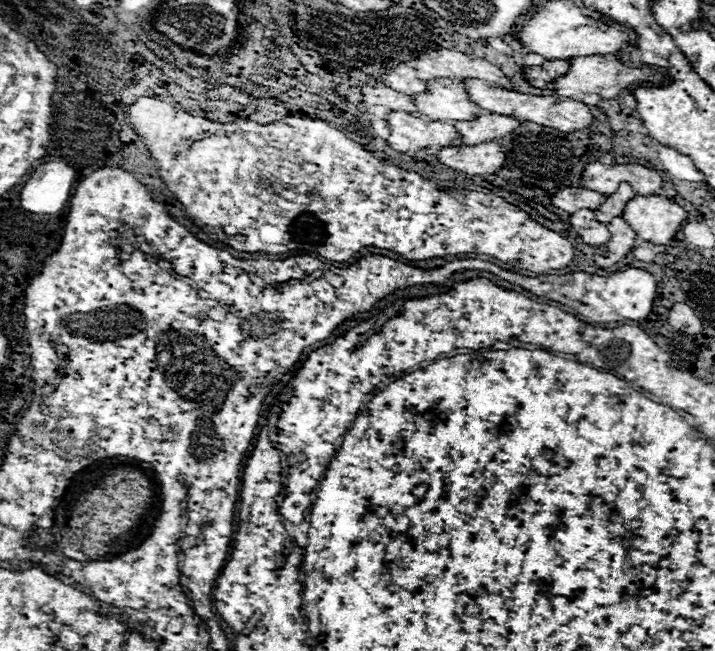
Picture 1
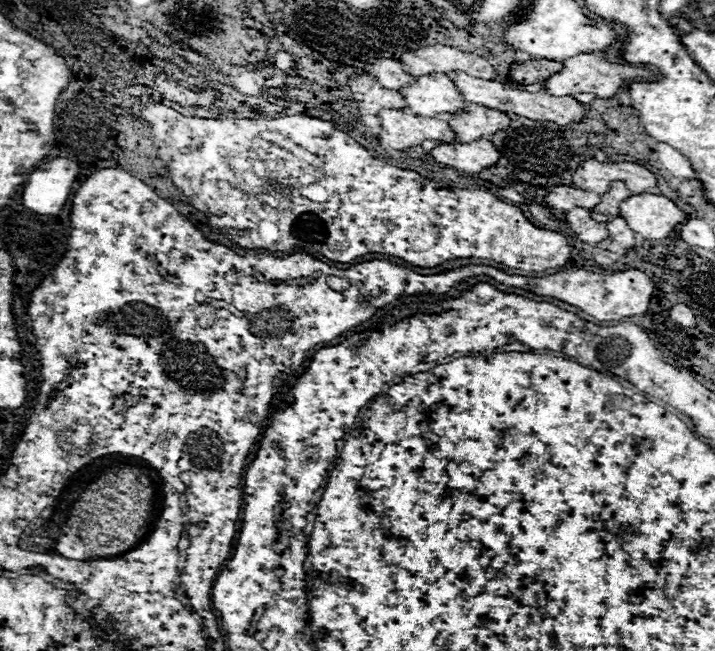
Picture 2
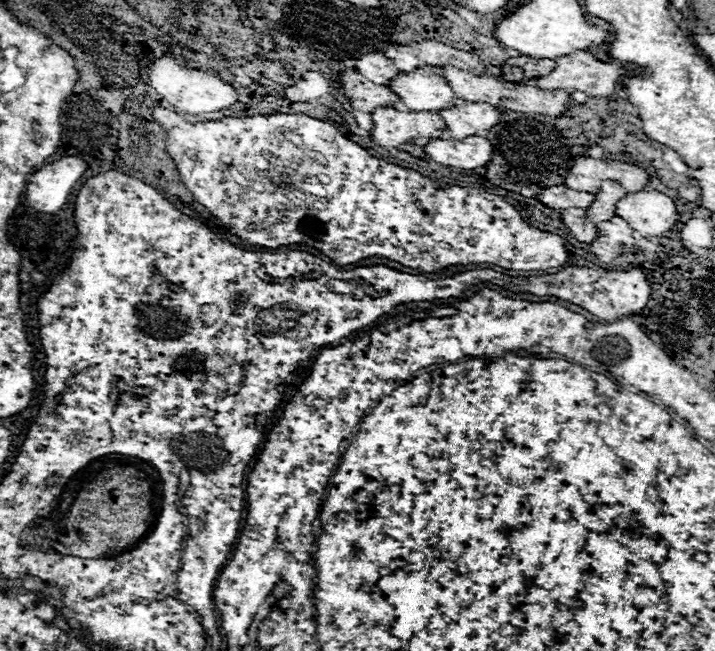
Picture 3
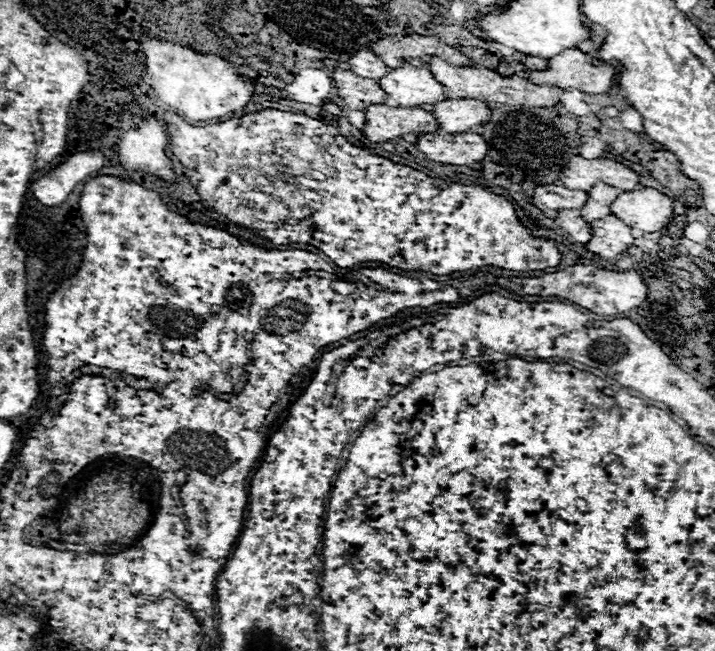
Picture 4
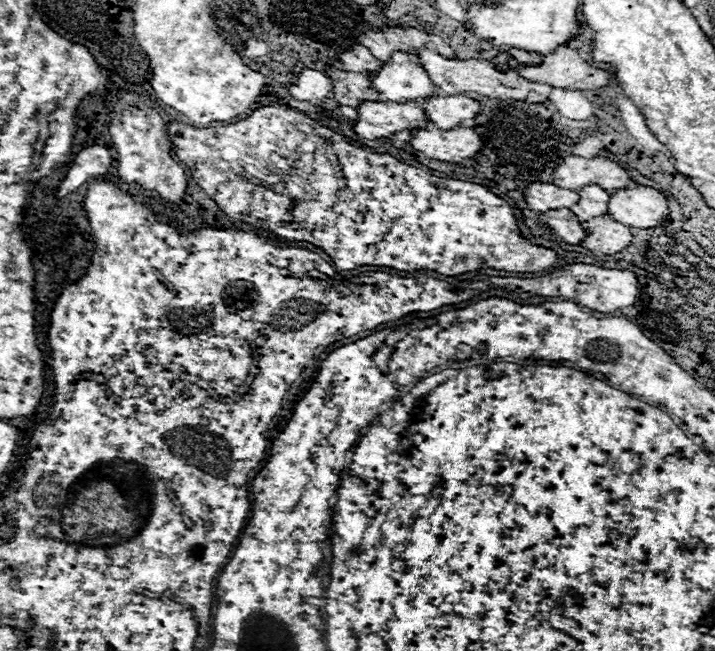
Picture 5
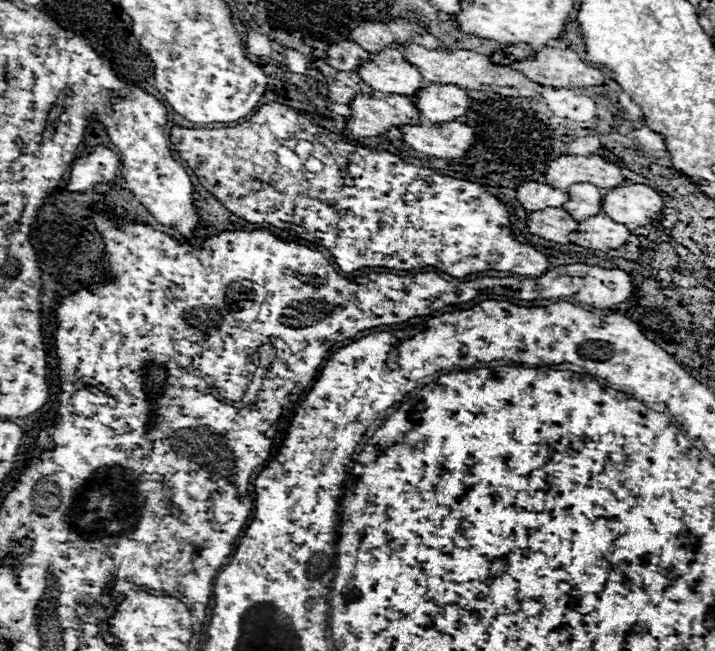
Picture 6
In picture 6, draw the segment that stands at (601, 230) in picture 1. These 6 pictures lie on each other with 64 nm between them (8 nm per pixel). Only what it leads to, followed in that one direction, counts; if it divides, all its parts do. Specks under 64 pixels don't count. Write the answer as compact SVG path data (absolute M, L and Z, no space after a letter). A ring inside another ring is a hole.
M554 208L554 210L542 210L542 212L530 214L528 230L546 240L568 244L570 234L578 230L578 222L570 218L570 214L566 214L564 208Z

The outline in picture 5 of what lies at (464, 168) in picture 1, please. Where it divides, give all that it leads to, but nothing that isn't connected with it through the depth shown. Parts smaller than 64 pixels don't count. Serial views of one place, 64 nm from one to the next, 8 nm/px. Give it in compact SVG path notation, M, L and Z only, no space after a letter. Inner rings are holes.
M472 128L454 130L412 130L412 148L432 160L458 164L460 160L474 158L482 150L482 138Z

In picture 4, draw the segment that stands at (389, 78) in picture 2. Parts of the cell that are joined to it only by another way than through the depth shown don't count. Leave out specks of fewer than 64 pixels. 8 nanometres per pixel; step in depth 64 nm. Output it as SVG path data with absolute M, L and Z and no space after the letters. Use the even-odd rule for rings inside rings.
M360 50L354 56L350 56L348 60L348 68L356 74L360 74L362 78L370 78L374 82L378 82L380 78L384 78L392 68L386 66L374 52L370 50Z

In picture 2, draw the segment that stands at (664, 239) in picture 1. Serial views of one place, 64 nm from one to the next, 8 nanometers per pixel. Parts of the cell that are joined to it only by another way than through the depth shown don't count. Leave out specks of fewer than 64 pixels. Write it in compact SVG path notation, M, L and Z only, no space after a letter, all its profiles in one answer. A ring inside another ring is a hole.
M632 194L622 202L620 216L646 240L664 240L686 214L662 194Z

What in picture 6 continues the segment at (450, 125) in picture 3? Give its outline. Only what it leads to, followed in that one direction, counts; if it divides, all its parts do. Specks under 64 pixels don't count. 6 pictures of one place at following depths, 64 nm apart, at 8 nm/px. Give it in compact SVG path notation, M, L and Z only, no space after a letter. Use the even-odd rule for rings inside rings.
M428 84L424 90L412 96L412 102L418 106L420 114L434 124L454 122L456 118L466 116L470 110L470 98L462 88L458 90L458 86Z

